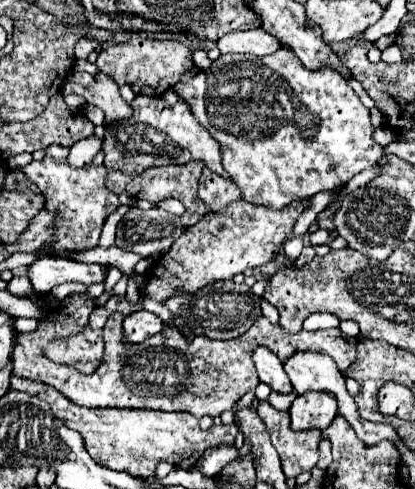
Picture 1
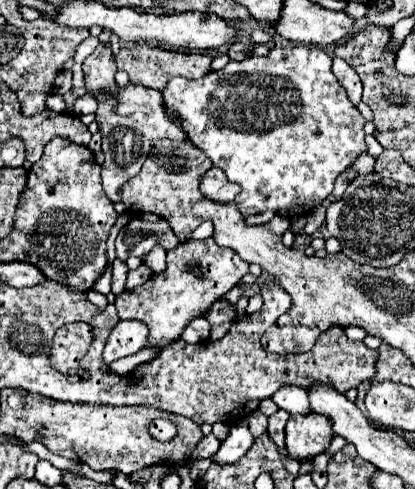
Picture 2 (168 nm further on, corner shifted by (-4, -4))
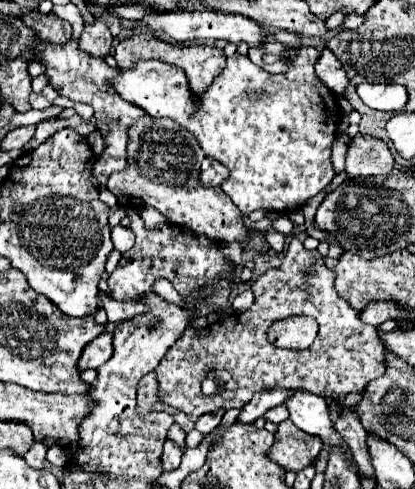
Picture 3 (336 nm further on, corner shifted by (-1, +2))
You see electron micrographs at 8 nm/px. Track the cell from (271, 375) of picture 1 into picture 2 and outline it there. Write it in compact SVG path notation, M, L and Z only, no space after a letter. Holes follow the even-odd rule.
M287 386L287 388L281 388L279 392L275 392L273 396L273 402L285 410L287 414L295 416L295 414L301 414L301 416L307 416L311 414L311 404L309 404L309 396L303 388L295 388L295 386Z

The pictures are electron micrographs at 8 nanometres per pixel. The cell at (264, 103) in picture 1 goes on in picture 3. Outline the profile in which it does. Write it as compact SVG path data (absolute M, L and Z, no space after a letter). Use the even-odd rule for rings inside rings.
M298 46L282 54L282 62L288 70L284 74L270 74L256 66L248 56L234 54L226 60L226 68L214 78L202 96L192 94L184 70L160 60L138 62L136 68L124 70L112 84L120 96L144 108L152 118L170 118L192 132L204 154L230 170L222 190L232 198L242 214L250 214L254 210L292 212L322 192L334 178L330 154L338 134L340 108L332 98L330 88L314 72L318 58L320 52L314 46Z

